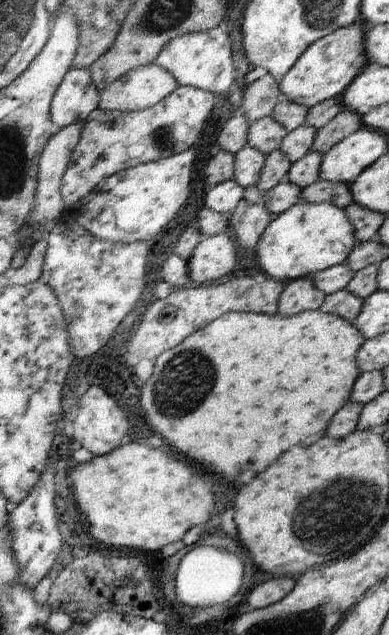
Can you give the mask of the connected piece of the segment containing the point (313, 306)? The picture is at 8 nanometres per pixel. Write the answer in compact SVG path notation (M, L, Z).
M309 277L290 280L285 283L279 297L278 314L288 317L303 311L317 310L325 295Z

